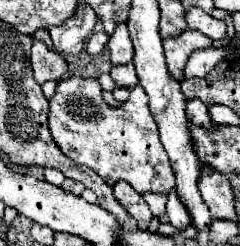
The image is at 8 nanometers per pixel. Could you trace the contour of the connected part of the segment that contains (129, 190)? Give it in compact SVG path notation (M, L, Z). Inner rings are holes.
M119 180L119 182L113 186L113 190L115 190L117 202L137 220L137 226L139 226L141 230L147 230L147 226L149 226L153 214L151 214L147 202L143 200L143 196L137 194L137 192L133 190L133 186L127 184L127 182L123 182L123 180Z

